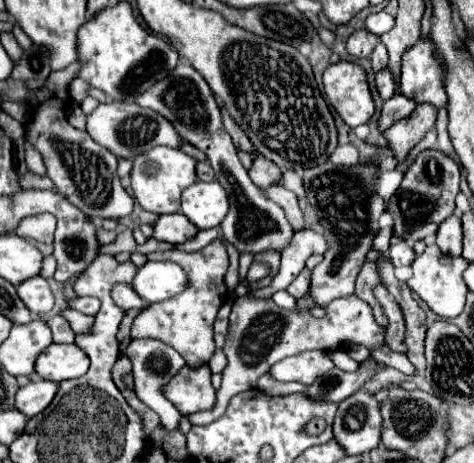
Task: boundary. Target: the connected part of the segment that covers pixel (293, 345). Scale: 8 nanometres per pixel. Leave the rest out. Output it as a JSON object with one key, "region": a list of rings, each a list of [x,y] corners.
{"region":[[[249,294],[237,298],[237,306],[233,304],[231,318],[229,318],[229,334],[227,334],[227,342],[223,350],[227,356],[227,368],[223,370],[223,384],[217,390],[217,404],[213,410],[191,414],[189,422],[193,426],[201,426],[201,424],[209,424],[217,420],[225,412],[229,400],[235,394],[255,388],[257,380],[263,374],[267,374],[275,362],[287,356],[295,356],[307,350],[315,350],[315,348],[329,350],[333,346],[343,346],[343,342],[357,342],[357,344],[367,346],[369,350],[383,344],[385,330],[375,324],[371,306],[359,300],[355,294],[333,300],[325,308],[327,316],[321,320],[309,314],[309,308],[313,306],[313,300],[309,296],[299,300],[299,306],[301,306],[301,312],[297,314],[297,312],[287,312],[287,310],[277,308],[277,304],[271,298],[257,300],[257,298],[251,298]]]}

